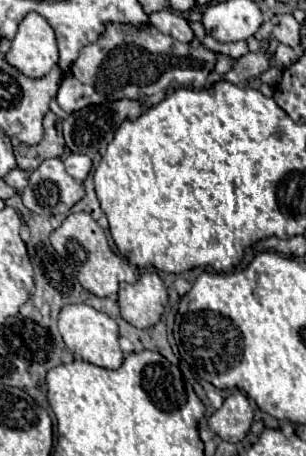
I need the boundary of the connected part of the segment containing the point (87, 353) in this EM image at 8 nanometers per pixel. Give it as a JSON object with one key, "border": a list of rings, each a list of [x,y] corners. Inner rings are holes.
{"border":[[[66,305],[60,311],[58,329],[64,337],[66,347],[74,355],[78,355],[80,359],[84,359],[88,363],[94,363],[98,367],[104,367],[104,369],[118,369],[122,365],[124,353],[122,353],[120,343],[118,343],[118,337],[120,337],[118,335],[118,325],[106,313],[96,311],[90,305]]]}

